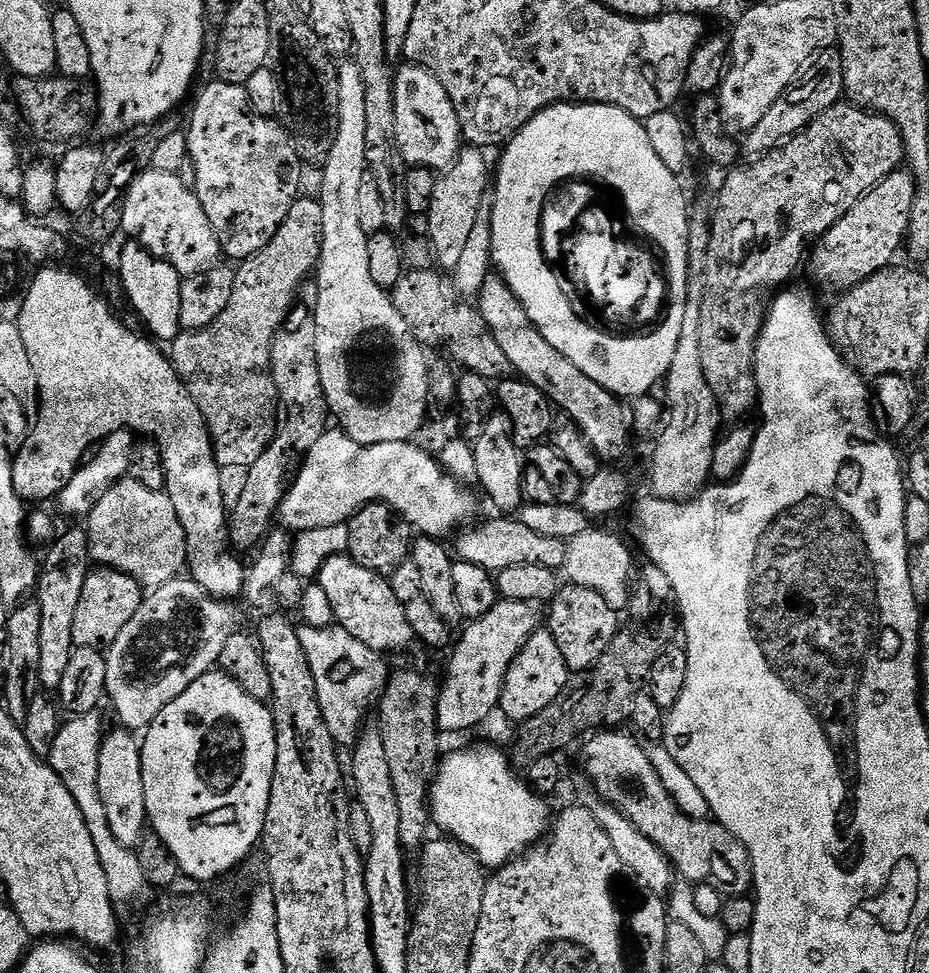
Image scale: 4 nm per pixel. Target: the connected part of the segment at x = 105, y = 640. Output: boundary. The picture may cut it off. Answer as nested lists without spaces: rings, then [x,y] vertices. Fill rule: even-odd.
[[[97,567],[89,571],[86,586],[82,586],[82,598],[78,598],[78,610],[74,614],[74,642],[76,648],[106,650],[122,634],[122,629],[134,614],[142,599],[142,589],[132,576],[117,572],[114,568]]]

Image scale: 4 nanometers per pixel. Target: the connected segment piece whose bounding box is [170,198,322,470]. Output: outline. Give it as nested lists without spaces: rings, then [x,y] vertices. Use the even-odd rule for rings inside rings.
[[[298,198],[290,206],[290,214],[286,214],[286,218],[282,222],[282,226],[272,235],[270,242],[263,248],[261,252],[257,252],[255,256],[249,256],[235,269],[236,281],[232,287],[230,294],[230,302],[226,306],[226,310],[222,310],[222,314],[218,314],[218,318],[211,326],[205,328],[202,332],[186,332],[181,331],[180,335],[172,341],[170,345],[170,359],[172,369],[178,374],[178,378],[186,386],[186,390],[190,394],[190,398],[194,398],[194,406],[198,406],[198,410],[202,410],[202,418],[208,427],[208,433],[212,436],[212,448],[216,452],[216,461],[222,470],[228,468],[240,468],[246,470],[250,466],[254,466],[254,462],[258,462],[258,458],[262,458],[262,454],[272,445],[276,439],[278,431],[278,397],[276,387],[272,381],[272,343],[274,342],[274,334],[278,334],[278,330],[282,326],[282,322],[288,317],[288,312],[297,303],[296,291],[300,288],[300,283],[304,279],[311,277],[315,273],[320,263],[320,247],[322,246],[322,206],[319,199],[304,200]]]

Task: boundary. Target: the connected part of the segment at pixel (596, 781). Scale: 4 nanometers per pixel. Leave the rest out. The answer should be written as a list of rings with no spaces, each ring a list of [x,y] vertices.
[[[600,730],[595,734],[589,735],[583,741],[584,744],[584,772],[592,779],[591,787],[595,789],[601,800],[608,801],[620,812],[636,829],[646,838],[650,838],[664,855],[672,861],[675,869],[685,876],[688,880],[700,880],[696,882],[711,882],[721,889],[735,890],[737,893],[744,894],[753,887],[752,883],[752,859],[746,850],[746,846],[737,838],[733,832],[716,823],[712,818],[693,818],[684,813],[675,799],[662,784],[654,766],[651,765],[650,758],[647,757],[647,750],[643,743],[640,744],[632,736],[620,732],[624,730]]]

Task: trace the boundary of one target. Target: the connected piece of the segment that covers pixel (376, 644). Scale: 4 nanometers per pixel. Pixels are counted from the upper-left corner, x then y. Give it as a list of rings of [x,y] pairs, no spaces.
[[[339,554],[329,558],[318,575],[318,583],[330,598],[330,606],[336,615],[335,623],[345,628],[362,646],[381,654],[388,652],[404,652],[411,644],[417,643],[410,622],[406,622],[406,610],[402,610],[402,602],[394,598],[391,583],[385,577],[358,566],[352,557]]]

